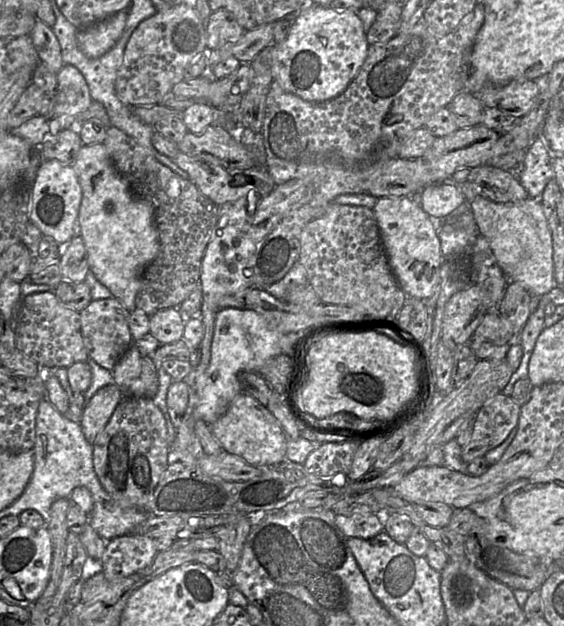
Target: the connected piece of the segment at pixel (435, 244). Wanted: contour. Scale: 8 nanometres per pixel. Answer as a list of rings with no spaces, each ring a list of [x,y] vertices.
[[[409,196],[377,197],[373,208],[389,267],[408,297],[430,298],[445,262],[438,231],[417,200]]]

